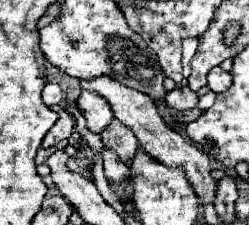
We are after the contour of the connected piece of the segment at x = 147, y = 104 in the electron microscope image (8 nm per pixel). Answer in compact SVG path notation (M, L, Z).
M96 77L92 80L81 80L80 87L83 90L96 91L98 95L102 95L108 105L112 107L114 111L114 117L120 119L126 127L130 127L136 135L136 139L140 141L140 147L150 155L154 157L156 161L168 165L168 167L182 167L186 171L186 179L190 181L190 185L194 187L196 195L200 197L202 205L206 203L212 203L214 201L214 195L216 195L216 179L212 179L212 161L208 159L208 155L204 151L200 151L196 145L192 145L192 141L186 141L180 133L176 133L174 129L170 129L164 119L158 115L158 109L154 105L154 101L136 91L136 89L130 89L130 87L124 87L122 83L114 81L112 77Z

